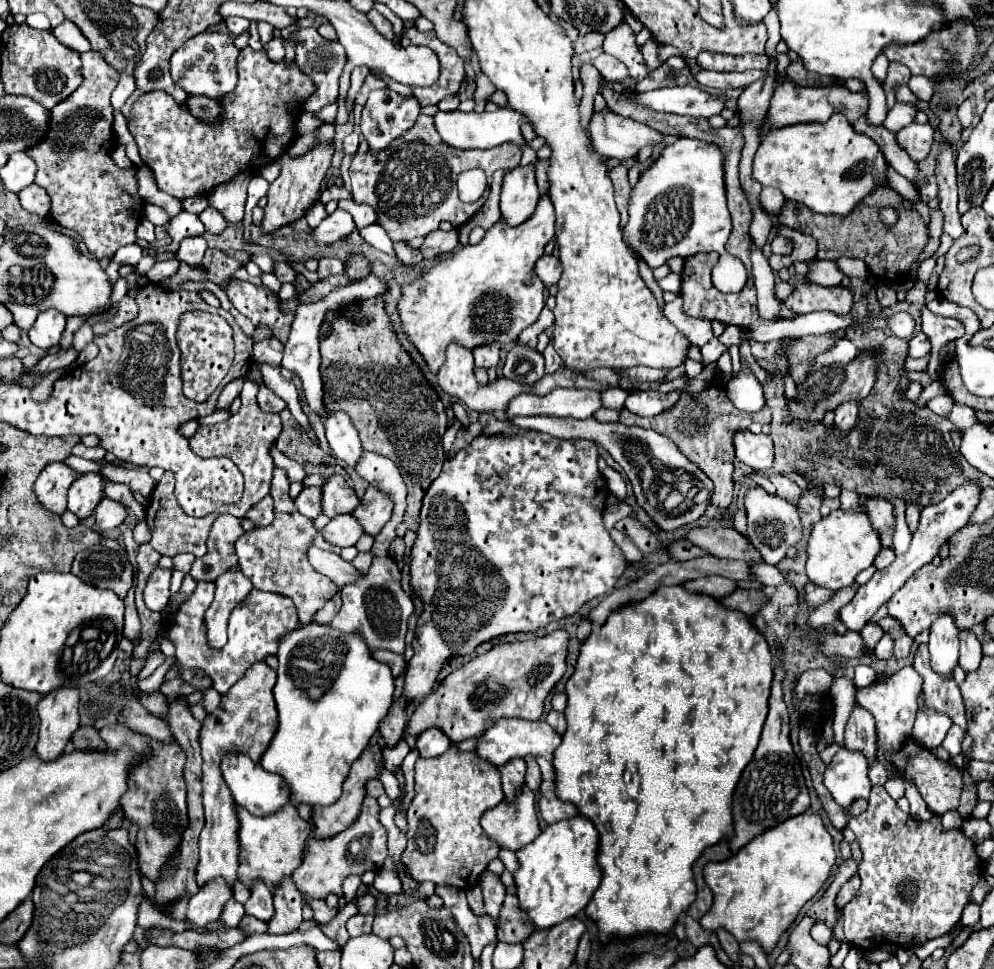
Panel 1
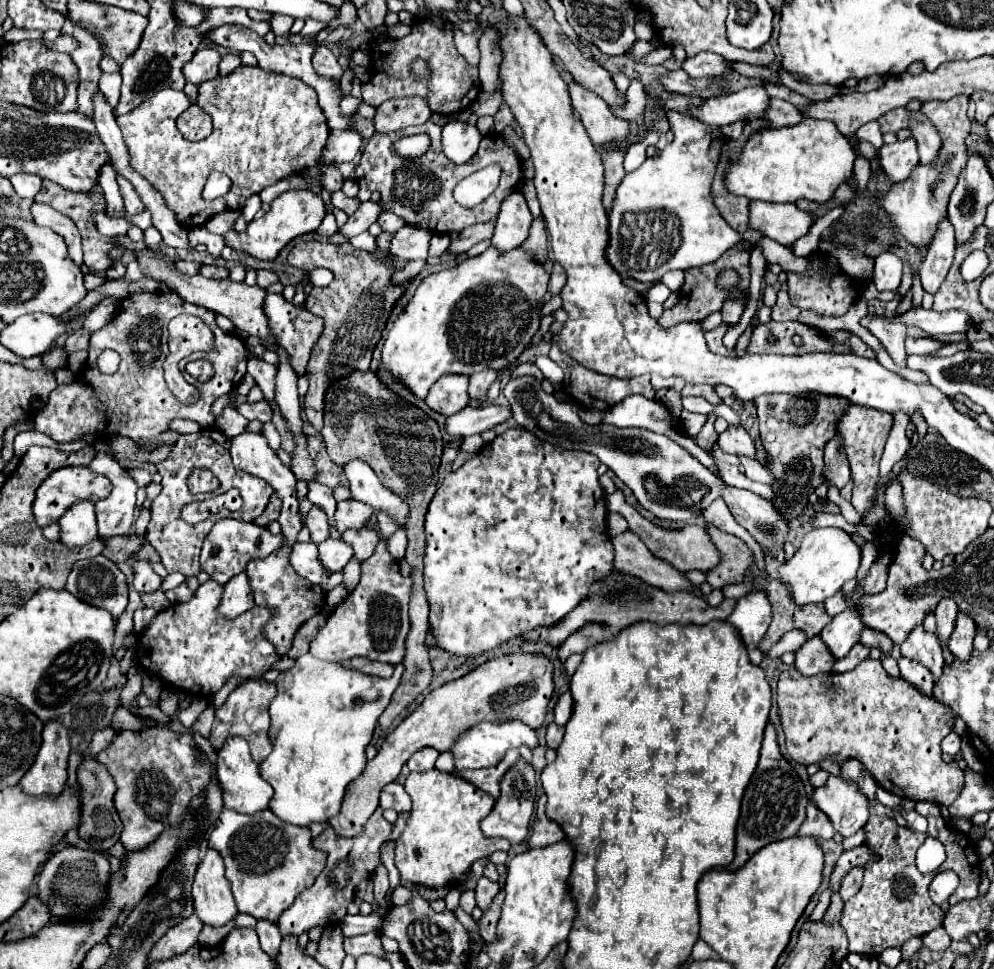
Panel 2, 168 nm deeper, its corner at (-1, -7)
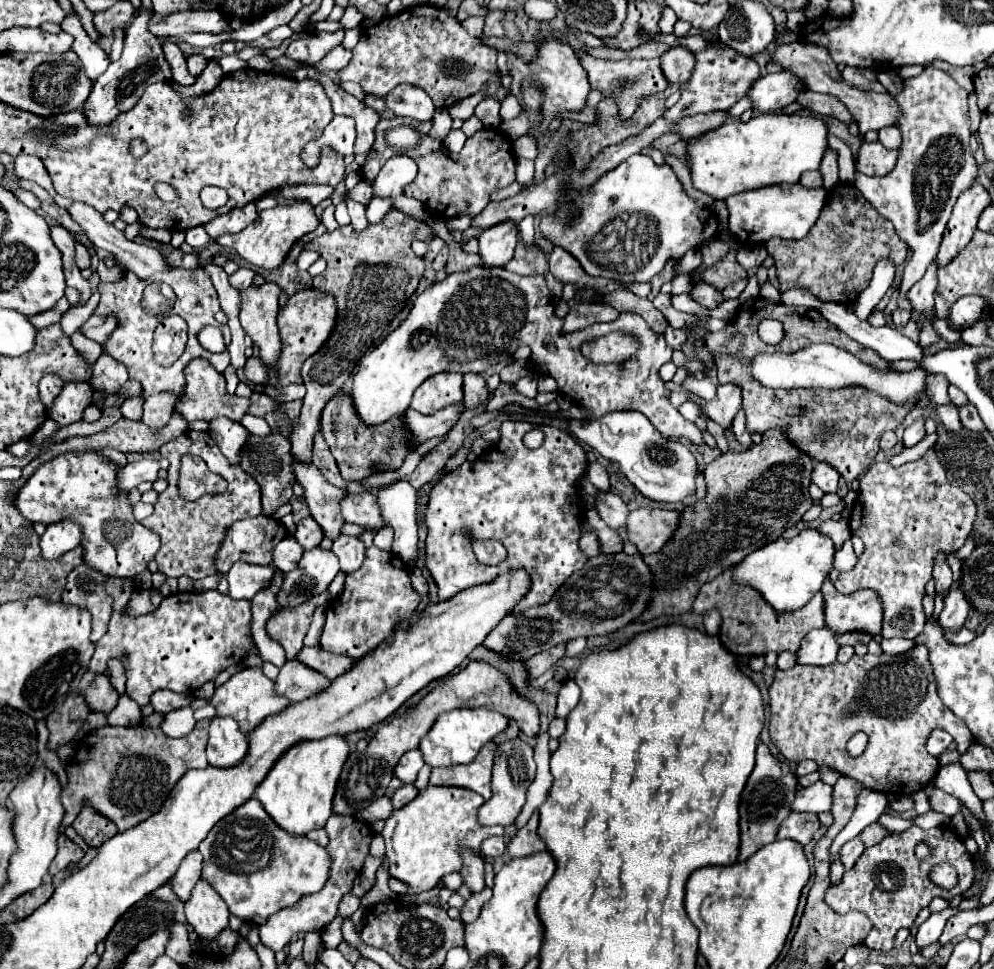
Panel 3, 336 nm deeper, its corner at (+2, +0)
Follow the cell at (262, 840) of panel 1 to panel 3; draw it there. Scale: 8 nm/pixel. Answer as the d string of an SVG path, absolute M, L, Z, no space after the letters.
M249 799L221 819L201 841L199 853L203 855L201 879L221 895L231 915L253 925L263 925L279 909L295 905L301 897L319 891L331 867L331 857L325 847L311 843L307 837L293 839L285 835L265 815L257 799Z

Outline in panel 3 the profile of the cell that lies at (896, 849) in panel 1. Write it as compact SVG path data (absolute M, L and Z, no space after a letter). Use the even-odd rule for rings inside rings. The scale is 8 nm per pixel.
M911 827L905 833L893 833L885 837L879 845L873 845L861 853L861 857L855 861L855 865L843 873L841 881L837 885L831 885L825 893L827 905L837 913L847 911L861 911L873 921L873 929L865 939L865 945L875 951L891 951L895 933L901 927L911 927L917 913L931 903L933 897L953 899L955 895L961 895L965 889L969 889L969 883L973 881L973 863L971 855L965 849L959 835L955 835L949 829L935 827L929 831L923 831L919 827ZM925 843L931 849L929 859L915 859L915 845ZM935 863L949 863L959 873L959 883L951 889L939 889L929 881L929 871Z

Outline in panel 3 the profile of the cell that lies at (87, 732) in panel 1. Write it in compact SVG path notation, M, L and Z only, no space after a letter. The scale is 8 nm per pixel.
M83 807L83 811L73 821L73 827L85 839L85 843L89 847L99 847L107 839L111 839L119 833L115 823L111 823L109 819L105 819L103 815L93 811L91 807Z

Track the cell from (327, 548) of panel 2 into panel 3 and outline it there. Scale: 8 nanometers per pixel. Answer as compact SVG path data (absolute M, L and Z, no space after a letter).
M319 547L305 551L295 571L283 573L283 583L277 591L277 605L289 609L309 601L325 591L337 573L337 559L333 559L331 551L321 551Z

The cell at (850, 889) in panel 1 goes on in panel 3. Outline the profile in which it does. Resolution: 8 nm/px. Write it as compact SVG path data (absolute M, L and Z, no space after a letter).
M859 837L847 841L847 843L841 847L841 861L843 861L845 869L847 869L847 867L853 867L853 863L859 859L859 855L861 855L863 849L865 849L865 847L863 847L863 841L861 841Z

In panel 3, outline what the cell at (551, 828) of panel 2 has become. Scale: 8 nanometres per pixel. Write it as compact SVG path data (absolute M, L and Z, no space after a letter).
M535 813L529 819L529 823L523 829L517 831L517 835L507 845L507 851L509 851L511 859L527 857L527 855L533 855L533 853L539 853L539 851L545 849L545 843L537 835L537 825L539 825L539 813Z

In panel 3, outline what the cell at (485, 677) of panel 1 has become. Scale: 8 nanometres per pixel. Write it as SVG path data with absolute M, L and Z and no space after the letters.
M471 661L465 669L461 669L457 675L447 677L441 681L433 691L429 691L413 709L409 709L405 715L391 719L389 723L383 723L379 731L369 741L365 753L359 751L351 753L345 761L345 767L337 781L337 793L333 799L333 811L339 815L355 815L369 807L375 799L383 797L387 791L389 781L393 779L393 767L401 759L401 755L409 749L417 749L417 743L421 741L421 735L429 731L433 725L433 719L441 715L441 711L451 711L453 707L487 707L493 711L499 711L507 717L513 717L519 723L519 729L527 737L537 737L539 733L539 713L537 707L511 689L509 681L503 673L499 673L495 667L487 663Z

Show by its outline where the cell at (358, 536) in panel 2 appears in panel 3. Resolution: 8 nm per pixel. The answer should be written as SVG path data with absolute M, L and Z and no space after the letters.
M341 535L341 537L333 543L331 551L337 555L339 567L341 567L341 571L343 571L345 575L357 571L357 569L361 567L363 559L365 559L365 545L363 545L363 541L361 541L359 537Z

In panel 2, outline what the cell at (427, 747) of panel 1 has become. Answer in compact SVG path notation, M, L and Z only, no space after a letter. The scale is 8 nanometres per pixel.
M420 748L420 750L408 760L408 768L410 768L410 770L418 770L418 772L432 770L438 754L440 754L440 752L438 752L436 748Z

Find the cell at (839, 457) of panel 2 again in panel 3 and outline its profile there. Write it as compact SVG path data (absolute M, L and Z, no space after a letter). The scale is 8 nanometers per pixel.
M817 463L813 469L813 483L823 491L823 493L835 493L837 491L837 481L839 475L833 467L827 467L827 463Z

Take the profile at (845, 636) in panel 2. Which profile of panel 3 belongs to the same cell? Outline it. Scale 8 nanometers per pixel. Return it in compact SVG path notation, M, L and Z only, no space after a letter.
M813 629L809 635L803 637L797 655L797 665L831 665L835 663L839 645L837 645L837 635L833 631L823 629Z

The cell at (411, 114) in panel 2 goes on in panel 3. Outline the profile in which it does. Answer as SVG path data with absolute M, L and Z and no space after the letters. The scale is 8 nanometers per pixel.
M397 85L387 97L387 107L395 111L395 115L405 115L417 121L431 121L435 113L435 105L431 97L413 85Z

